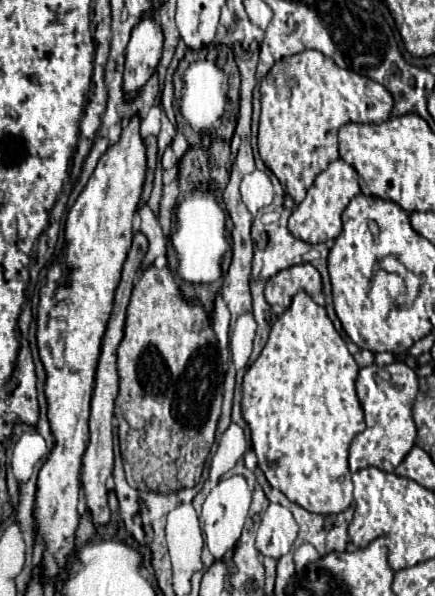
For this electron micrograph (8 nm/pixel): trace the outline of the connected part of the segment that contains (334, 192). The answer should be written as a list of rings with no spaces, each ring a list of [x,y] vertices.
[[[343,159],[333,161],[323,173],[317,175],[305,199],[291,213],[289,217],[291,235],[305,243],[325,243],[329,239],[335,239],[341,233],[341,213],[355,195],[359,195],[359,175]]]

